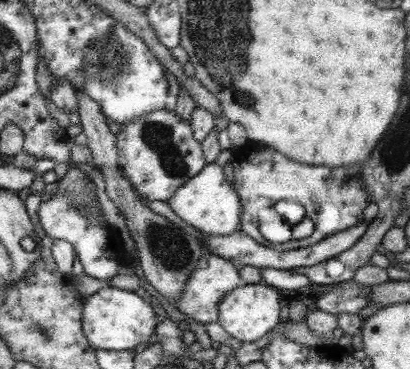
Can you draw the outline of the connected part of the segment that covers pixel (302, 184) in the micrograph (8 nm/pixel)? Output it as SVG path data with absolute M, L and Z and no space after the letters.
M248 143L232 154L229 164L233 169L233 187L240 197L241 231L256 240L256 209L272 207L277 201L293 200L305 211L305 216L313 221L313 232L306 238L287 241L282 244L270 244L265 239L256 240L276 251L286 251L314 245L349 227L363 222L362 209L371 203L367 185L361 178L361 166L328 168L319 165L303 164L266 145Z

